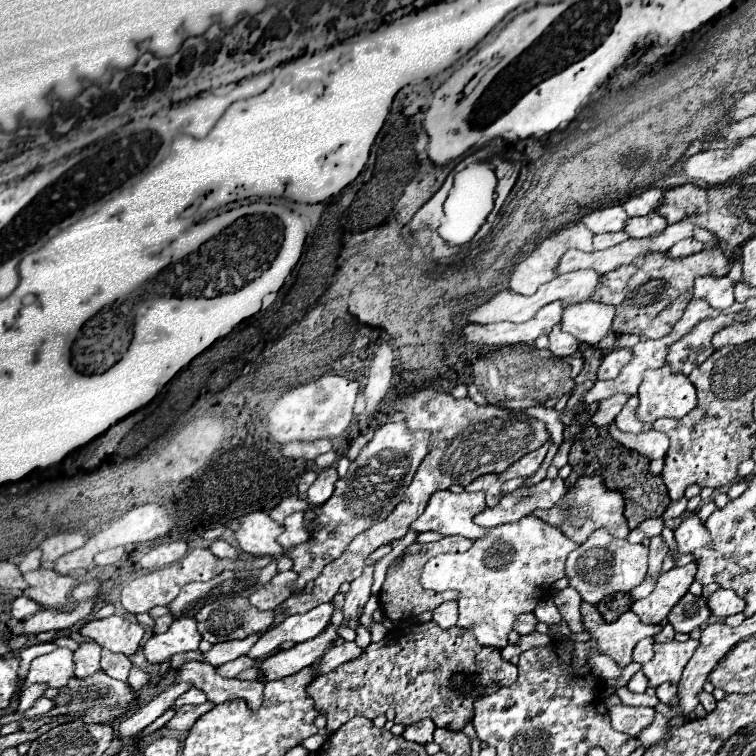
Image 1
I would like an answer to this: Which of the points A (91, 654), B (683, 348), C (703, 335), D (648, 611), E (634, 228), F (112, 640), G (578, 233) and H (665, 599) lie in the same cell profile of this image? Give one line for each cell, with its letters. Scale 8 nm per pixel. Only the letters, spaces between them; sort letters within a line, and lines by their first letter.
A
B C
D H
E
F
G

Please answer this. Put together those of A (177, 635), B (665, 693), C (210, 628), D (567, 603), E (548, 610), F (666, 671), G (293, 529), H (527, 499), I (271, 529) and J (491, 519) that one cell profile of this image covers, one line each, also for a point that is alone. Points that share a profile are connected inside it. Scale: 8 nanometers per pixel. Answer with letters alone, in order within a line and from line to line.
A
B
C
D
E
F
G
H J
I

